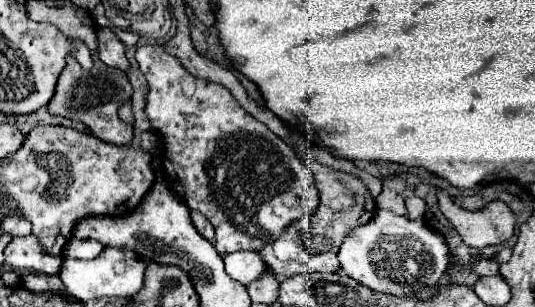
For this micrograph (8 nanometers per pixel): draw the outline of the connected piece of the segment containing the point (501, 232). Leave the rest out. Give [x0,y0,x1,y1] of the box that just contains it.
[440,194,514,246]

